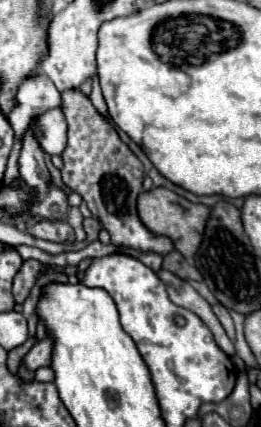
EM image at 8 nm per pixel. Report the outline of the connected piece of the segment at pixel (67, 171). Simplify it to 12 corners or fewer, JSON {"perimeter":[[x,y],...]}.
{"perimeter":[[78,89],[62,93],[62,179],[112,245],[168,255],[138,217],[140,159]]}

